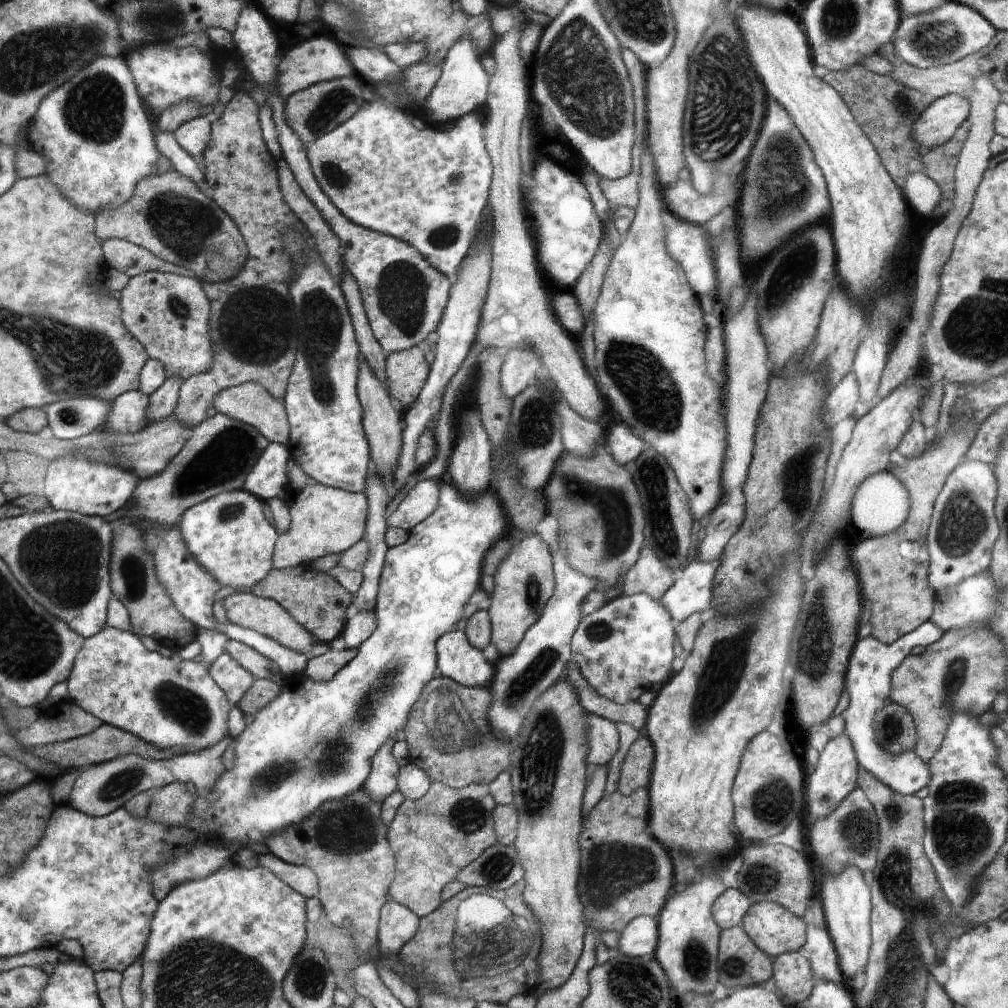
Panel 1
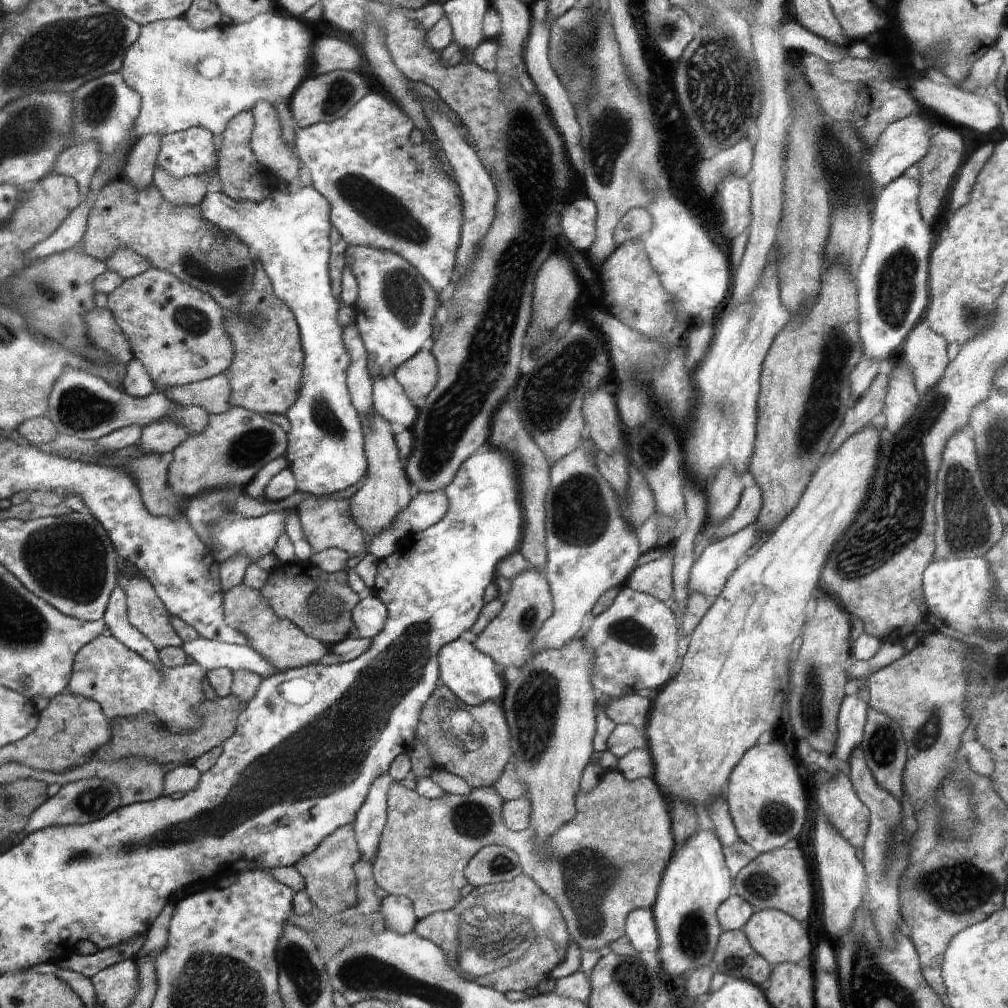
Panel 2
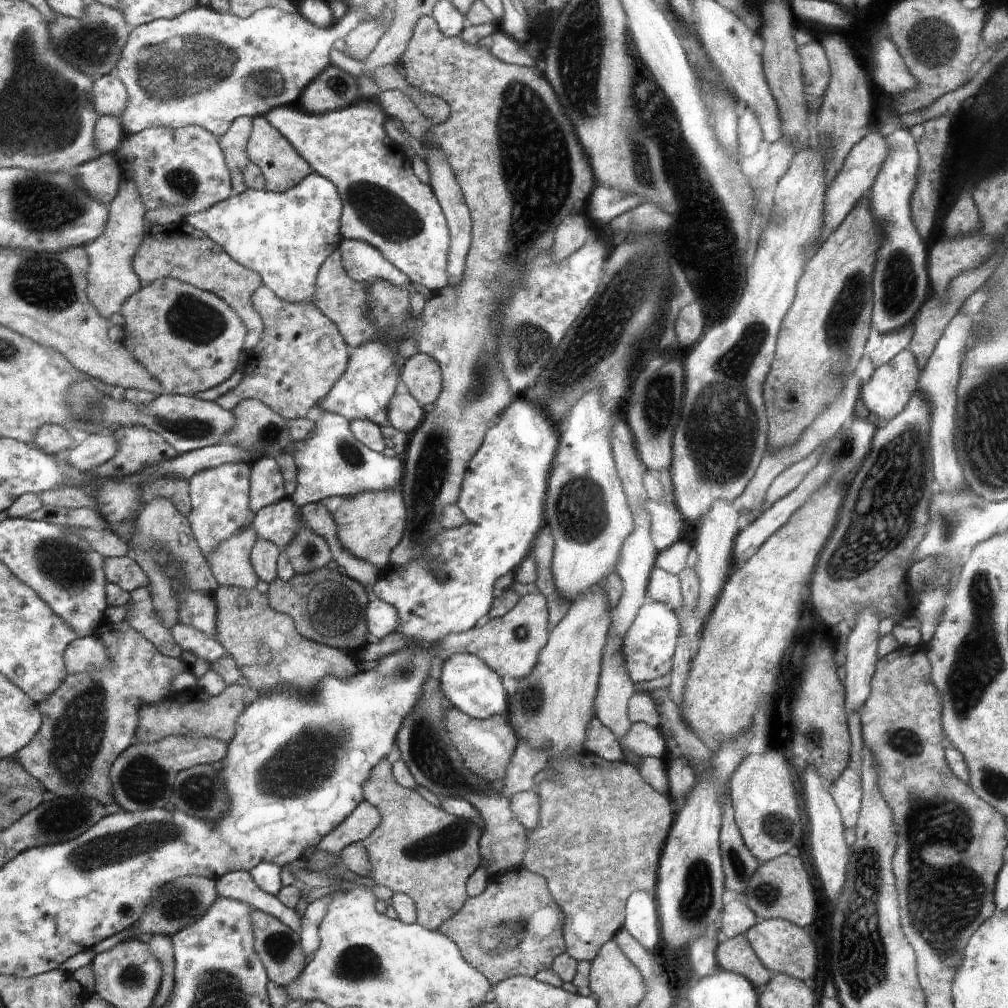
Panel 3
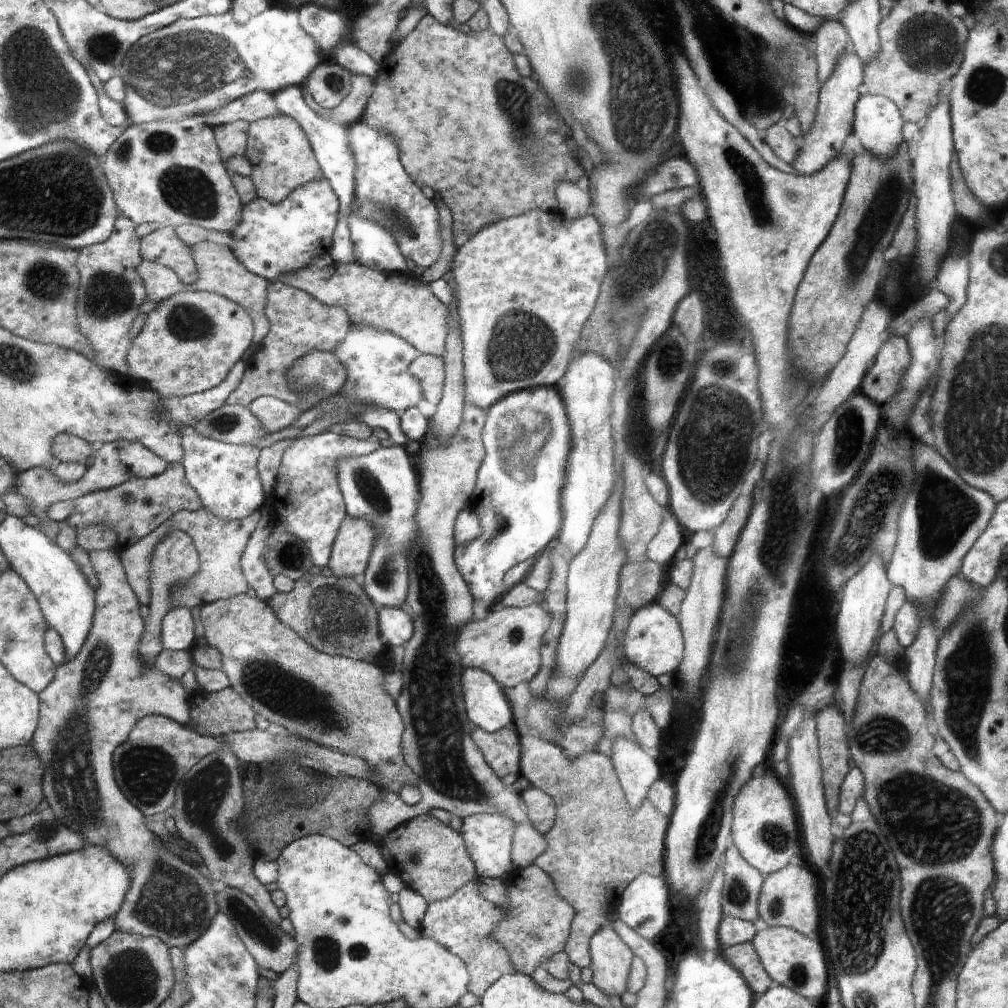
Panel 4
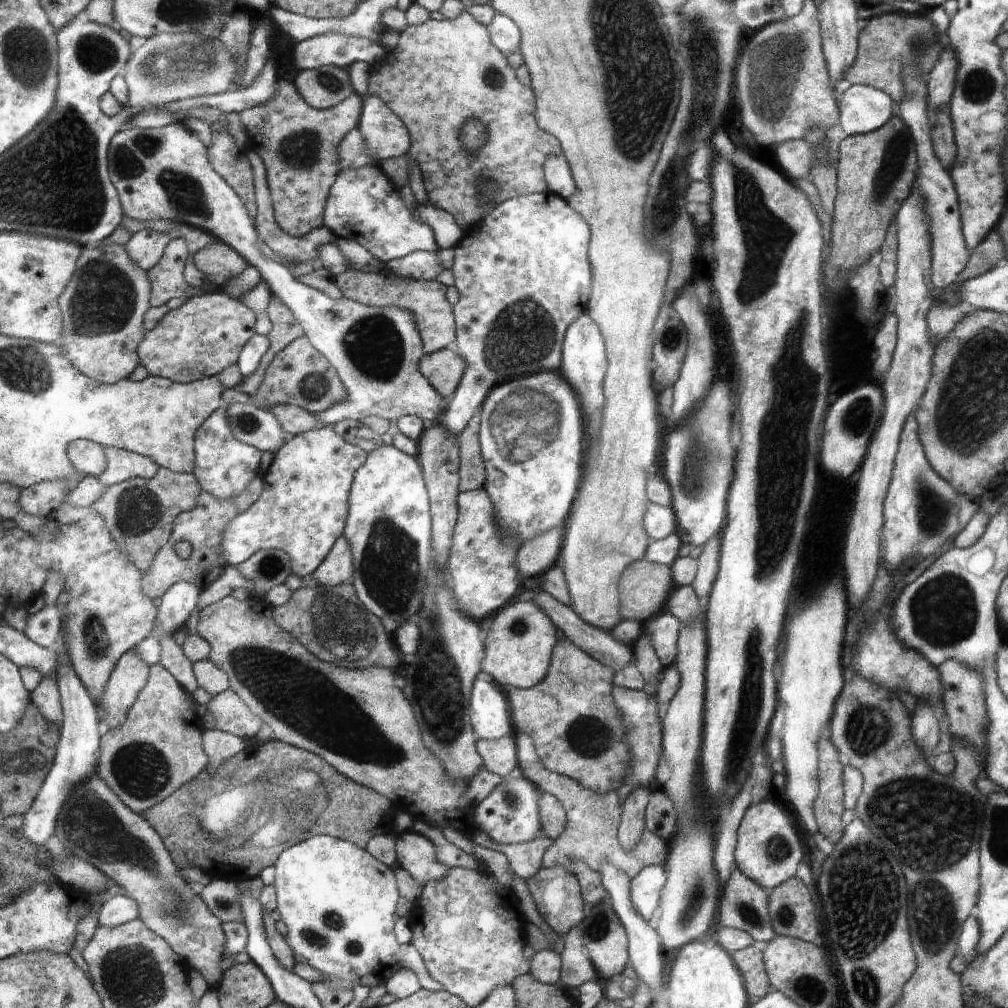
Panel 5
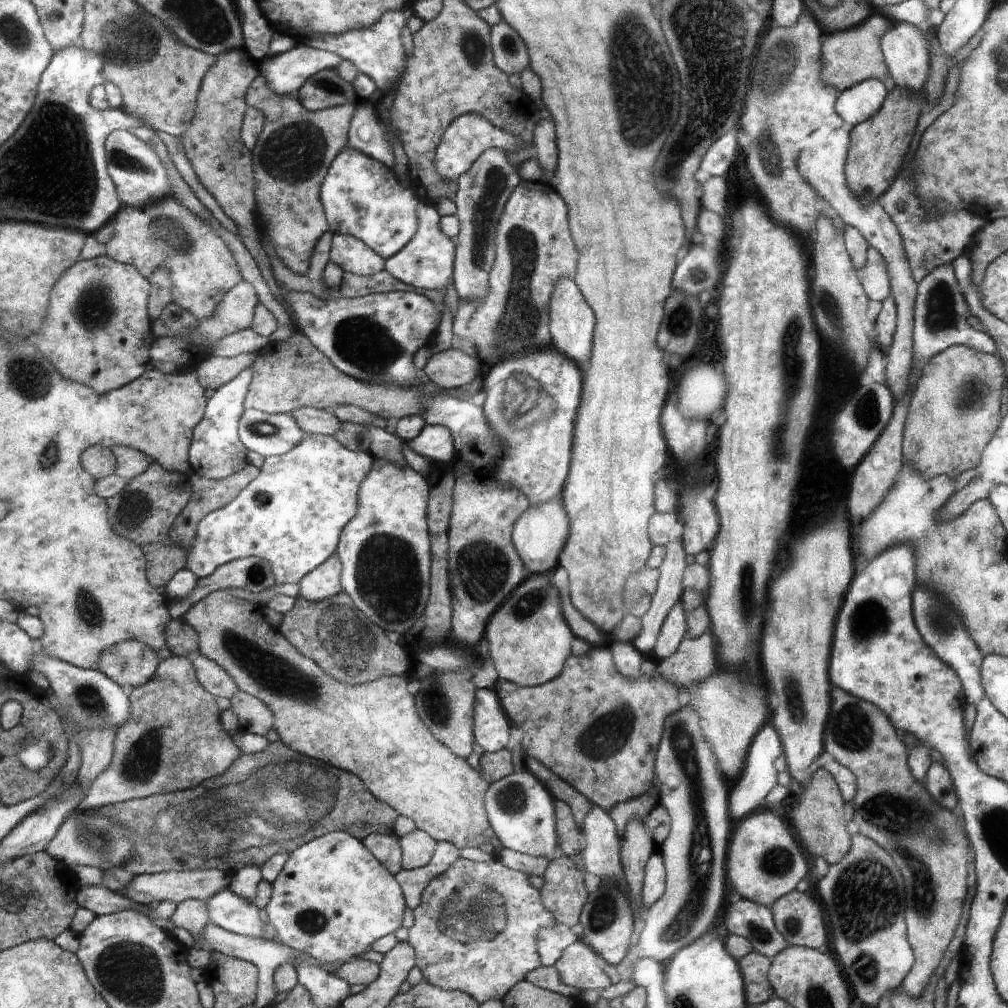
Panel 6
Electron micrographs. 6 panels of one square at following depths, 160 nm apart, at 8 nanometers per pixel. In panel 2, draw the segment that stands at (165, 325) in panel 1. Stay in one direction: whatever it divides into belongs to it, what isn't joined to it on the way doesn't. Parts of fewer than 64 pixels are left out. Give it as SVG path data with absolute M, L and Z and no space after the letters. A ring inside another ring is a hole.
M150 267L134 278L125 279L107 297L107 308L129 340L134 358L149 372L153 390L164 393L167 389L195 383L226 373L231 365L234 349L223 329L224 313L220 304L206 292L190 287L174 273Z

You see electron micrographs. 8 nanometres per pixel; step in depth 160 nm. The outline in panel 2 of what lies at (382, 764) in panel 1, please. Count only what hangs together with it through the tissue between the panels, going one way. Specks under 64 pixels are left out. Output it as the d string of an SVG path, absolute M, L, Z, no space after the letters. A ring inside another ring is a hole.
M388 771L383 772L370 785L366 800L353 820L355 835L361 852L361 860L374 862L377 846L388 818L388 791L394 780Z

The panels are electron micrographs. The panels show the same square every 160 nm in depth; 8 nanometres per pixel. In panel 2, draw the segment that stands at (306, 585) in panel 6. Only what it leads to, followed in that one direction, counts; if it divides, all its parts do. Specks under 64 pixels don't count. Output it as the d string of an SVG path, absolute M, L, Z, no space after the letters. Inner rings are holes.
M375 409L371 419L369 420L369 425L364 426L365 433L365 455L368 459L368 473L365 474L365 483L362 488L358 489L351 498L351 515L362 528L363 532L369 532L373 535L373 538L386 527L393 525L395 518L398 513L401 513L408 505L409 502L413 500L408 492L408 479L406 474L404 474L404 468L402 468L402 456L399 454L399 448L397 442L395 441L395 430L392 427L391 422L388 419L382 418Z

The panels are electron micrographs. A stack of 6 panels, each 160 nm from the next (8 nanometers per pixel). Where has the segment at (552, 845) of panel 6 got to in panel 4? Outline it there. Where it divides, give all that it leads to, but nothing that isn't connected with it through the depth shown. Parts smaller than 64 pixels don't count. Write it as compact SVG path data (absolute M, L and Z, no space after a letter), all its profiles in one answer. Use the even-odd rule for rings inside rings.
M500 812L474 814L462 819L461 835L465 838L466 847L476 864L477 878L492 878L502 882L514 870L512 864L512 846L516 822L512 816Z

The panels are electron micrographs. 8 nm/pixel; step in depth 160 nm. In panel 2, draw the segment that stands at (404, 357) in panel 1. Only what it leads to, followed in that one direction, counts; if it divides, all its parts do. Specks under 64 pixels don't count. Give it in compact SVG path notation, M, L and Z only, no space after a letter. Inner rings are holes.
M423 348L397 366L393 373L411 402L428 396L437 384L437 362L432 352Z

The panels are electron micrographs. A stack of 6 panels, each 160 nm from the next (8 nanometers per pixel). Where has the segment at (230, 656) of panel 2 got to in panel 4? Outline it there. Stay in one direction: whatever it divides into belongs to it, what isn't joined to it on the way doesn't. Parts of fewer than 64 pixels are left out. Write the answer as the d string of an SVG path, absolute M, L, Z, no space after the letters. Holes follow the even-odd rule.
M175 605L160 624L160 638L162 650L190 650L196 642L191 611L187 607Z

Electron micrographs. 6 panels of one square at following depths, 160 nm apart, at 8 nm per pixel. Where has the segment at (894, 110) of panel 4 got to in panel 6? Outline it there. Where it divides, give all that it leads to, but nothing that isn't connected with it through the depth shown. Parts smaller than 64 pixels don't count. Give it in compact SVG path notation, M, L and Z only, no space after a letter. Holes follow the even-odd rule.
M868 78L841 92L835 104L836 113L844 123L854 127L880 110L886 94L888 91L882 80Z

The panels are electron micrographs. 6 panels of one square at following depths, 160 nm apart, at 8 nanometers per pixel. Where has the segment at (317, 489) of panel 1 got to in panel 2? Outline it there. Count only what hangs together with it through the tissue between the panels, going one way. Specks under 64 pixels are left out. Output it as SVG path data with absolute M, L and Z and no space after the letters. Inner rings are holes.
M304 491L300 493L302 502L295 509L302 532L314 552L339 548L355 556L364 550L363 528L351 515L350 498L315 495Z

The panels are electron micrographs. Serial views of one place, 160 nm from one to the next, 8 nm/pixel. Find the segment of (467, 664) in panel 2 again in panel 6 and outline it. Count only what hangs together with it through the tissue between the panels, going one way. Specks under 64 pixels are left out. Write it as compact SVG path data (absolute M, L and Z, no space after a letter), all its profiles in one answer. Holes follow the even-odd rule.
M492 688L477 691L477 706L474 708L474 739L477 750L494 753L508 746L510 726L506 714L500 706L500 700Z

